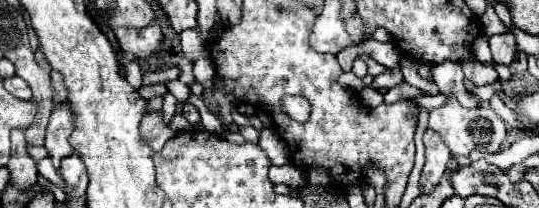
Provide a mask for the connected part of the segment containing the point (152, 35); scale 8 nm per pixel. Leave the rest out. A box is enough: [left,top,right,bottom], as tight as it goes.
[115,21,163,59]

